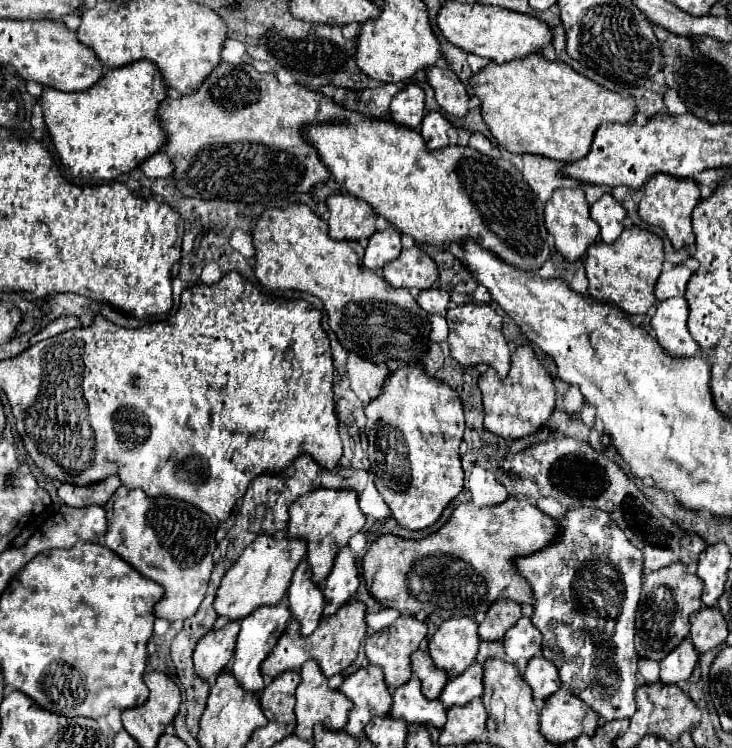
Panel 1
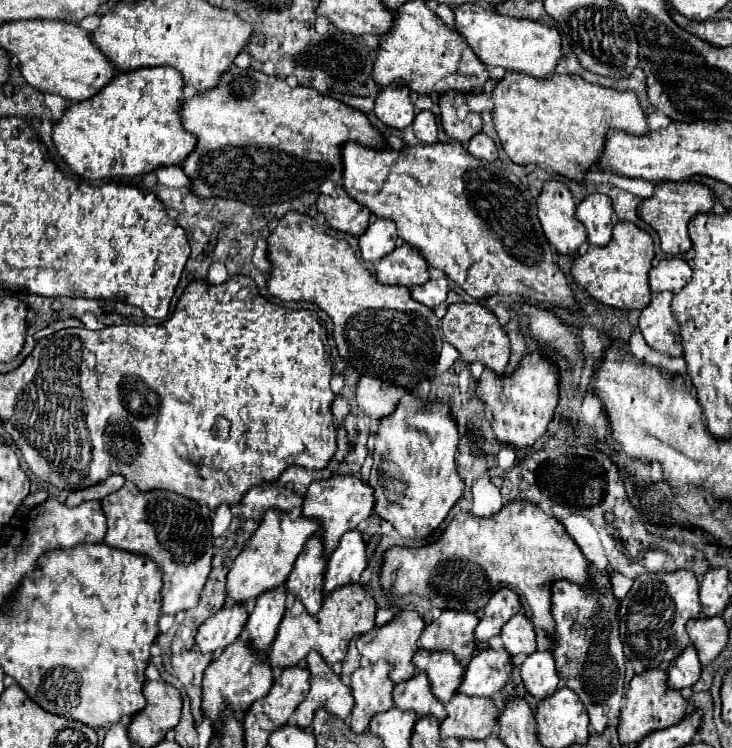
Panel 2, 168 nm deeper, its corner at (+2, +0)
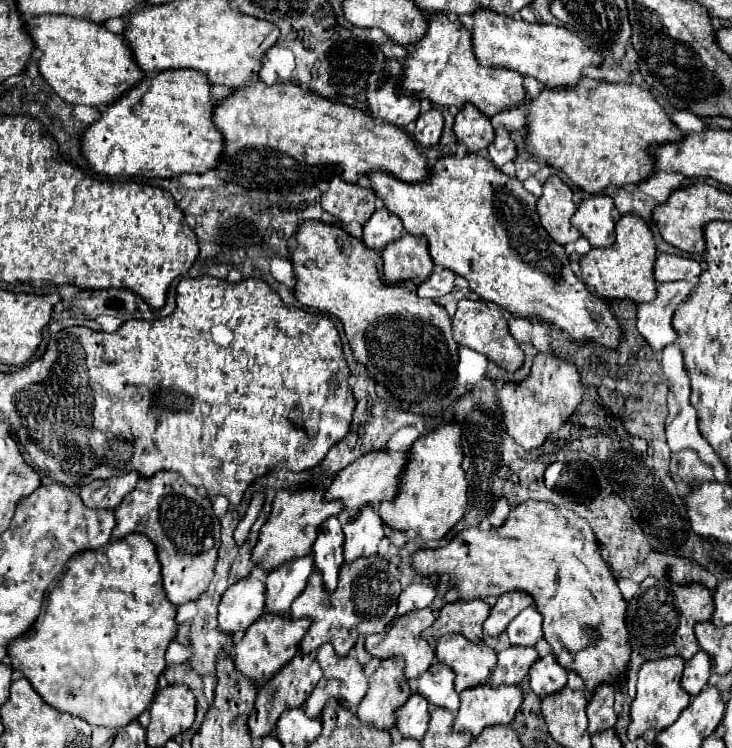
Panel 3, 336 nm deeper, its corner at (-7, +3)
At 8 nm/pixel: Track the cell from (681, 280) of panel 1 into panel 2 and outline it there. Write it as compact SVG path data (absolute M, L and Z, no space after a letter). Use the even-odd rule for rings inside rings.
M664 259L650 269L652 293L678 293L692 279L692 269L684 259Z

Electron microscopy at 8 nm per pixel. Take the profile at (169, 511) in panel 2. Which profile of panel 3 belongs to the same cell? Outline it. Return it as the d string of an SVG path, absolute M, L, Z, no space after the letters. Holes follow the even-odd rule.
M157 472L149 480L141 478L137 488L115 508L115 520L115 540L139 532L157 546L163 588L169 602L179 606L197 600L207 590L215 570L217 544L221 544L221 524L211 508L211 500L191 484L185 484L177 472Z

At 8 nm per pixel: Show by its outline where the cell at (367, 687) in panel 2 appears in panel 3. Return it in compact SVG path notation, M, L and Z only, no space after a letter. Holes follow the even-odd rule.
M401 658L381 660L379 668L369 678L367 696L357 708L361 722L383 730L393 728L393 712L411 696L403 666Z

